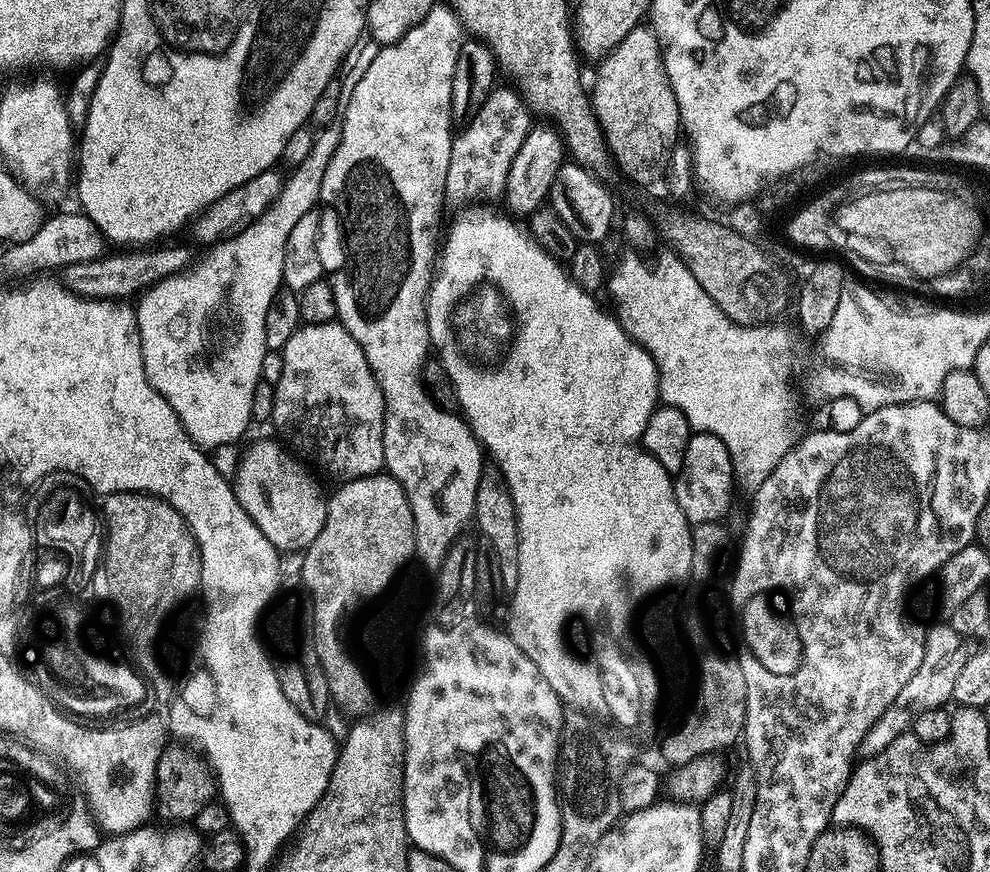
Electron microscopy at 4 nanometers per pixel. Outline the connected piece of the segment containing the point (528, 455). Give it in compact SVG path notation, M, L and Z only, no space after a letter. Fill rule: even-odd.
M468 208L465 212L460 212L452 220L452 225L447 228L442 236L442 247L438 252L438 263L434 268L434 275L432 277L432 284L428 287L428 299L424 305L424 313L428 319L428 338L431 347L434 349L435 355L442 362L442 366L446 370L446 374L450 374L450 382L454 386L454 394L456 395L456 402L459 411L462 413L462 418L467 422L468 428L476 436L480 442L480 447L498 466L498 471L504 478L504 484L508 487L508 493L514 504L516 511L516 521L518 522L518 586L510 594L512 605L508 608L508 628L506 627L506 634L518 646L518 650L522 650L522 654L526 654L526 658L530 658L530 662L534 662L534 666L538 666L538 670L542 674L542 678L546 678L546 682L550 682L550 686L554 690L554 694L560 696L561 701L565 705L571 706L573 709L581 712L591 713L592 708L599 709L602 704L602 690L596 688L596 672L592 672L592 668L588 668L588 664L580 664L580 660L568 660L568 652L564 652L564 644L560 644L560 631L562 626L566 626L566 618L571 616L578 616L582 612L590 612L593 610L603 610L608 614L619 613L622 608L634 608L639 600L642 598L642 590L653 590L654 585L666 584L668 585L673 578L678 578L683 581L689 575L689 568L691 566L691 534L692 528L688 523L686 514L682 514L682 506L678 506L676 501L676 485L674 483L673 473L667 472L657 460L652 457L648 452L645 452L642 443L644 438L644 431L646 430L646 422L650 422L652 412L658 407L660 400L660 375L656 369L654 358L650 358L648 351L641 346L641 344L629 336L623 326L620 325L619 320L607 307L603 308L599 304L597 297L593 293L585 290L578 281L573 280L569 275L569 269L557 257L554 257L532 236L531 231L527 227L515 224L511 220L513 217L499 216L496 212L491 212L488 208Z

